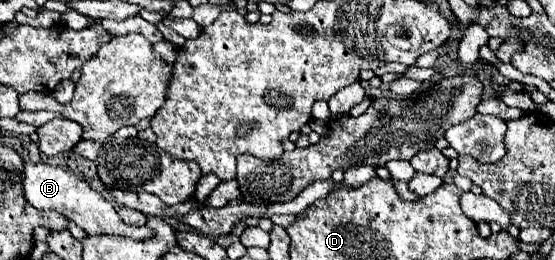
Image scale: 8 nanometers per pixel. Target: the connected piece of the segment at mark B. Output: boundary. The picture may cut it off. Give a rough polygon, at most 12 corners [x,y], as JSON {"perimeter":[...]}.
{"perimeter":[[26,162],[24,196],[86,234],[152,238],[74,172]]}

